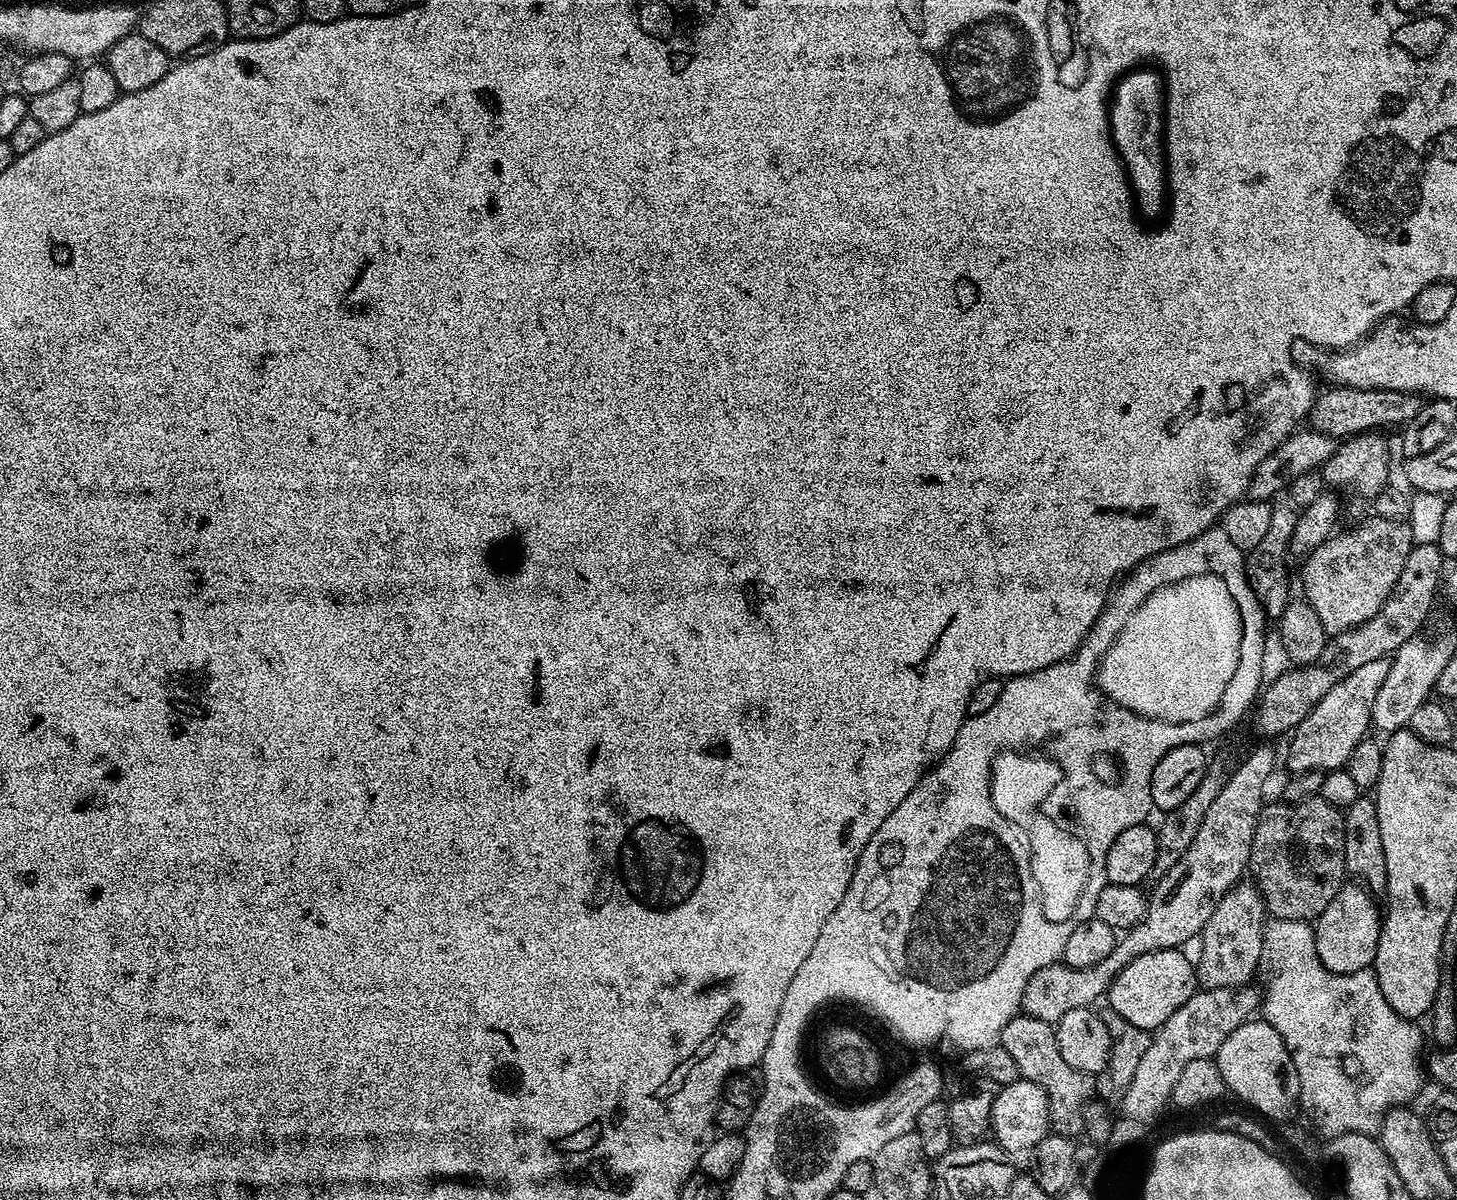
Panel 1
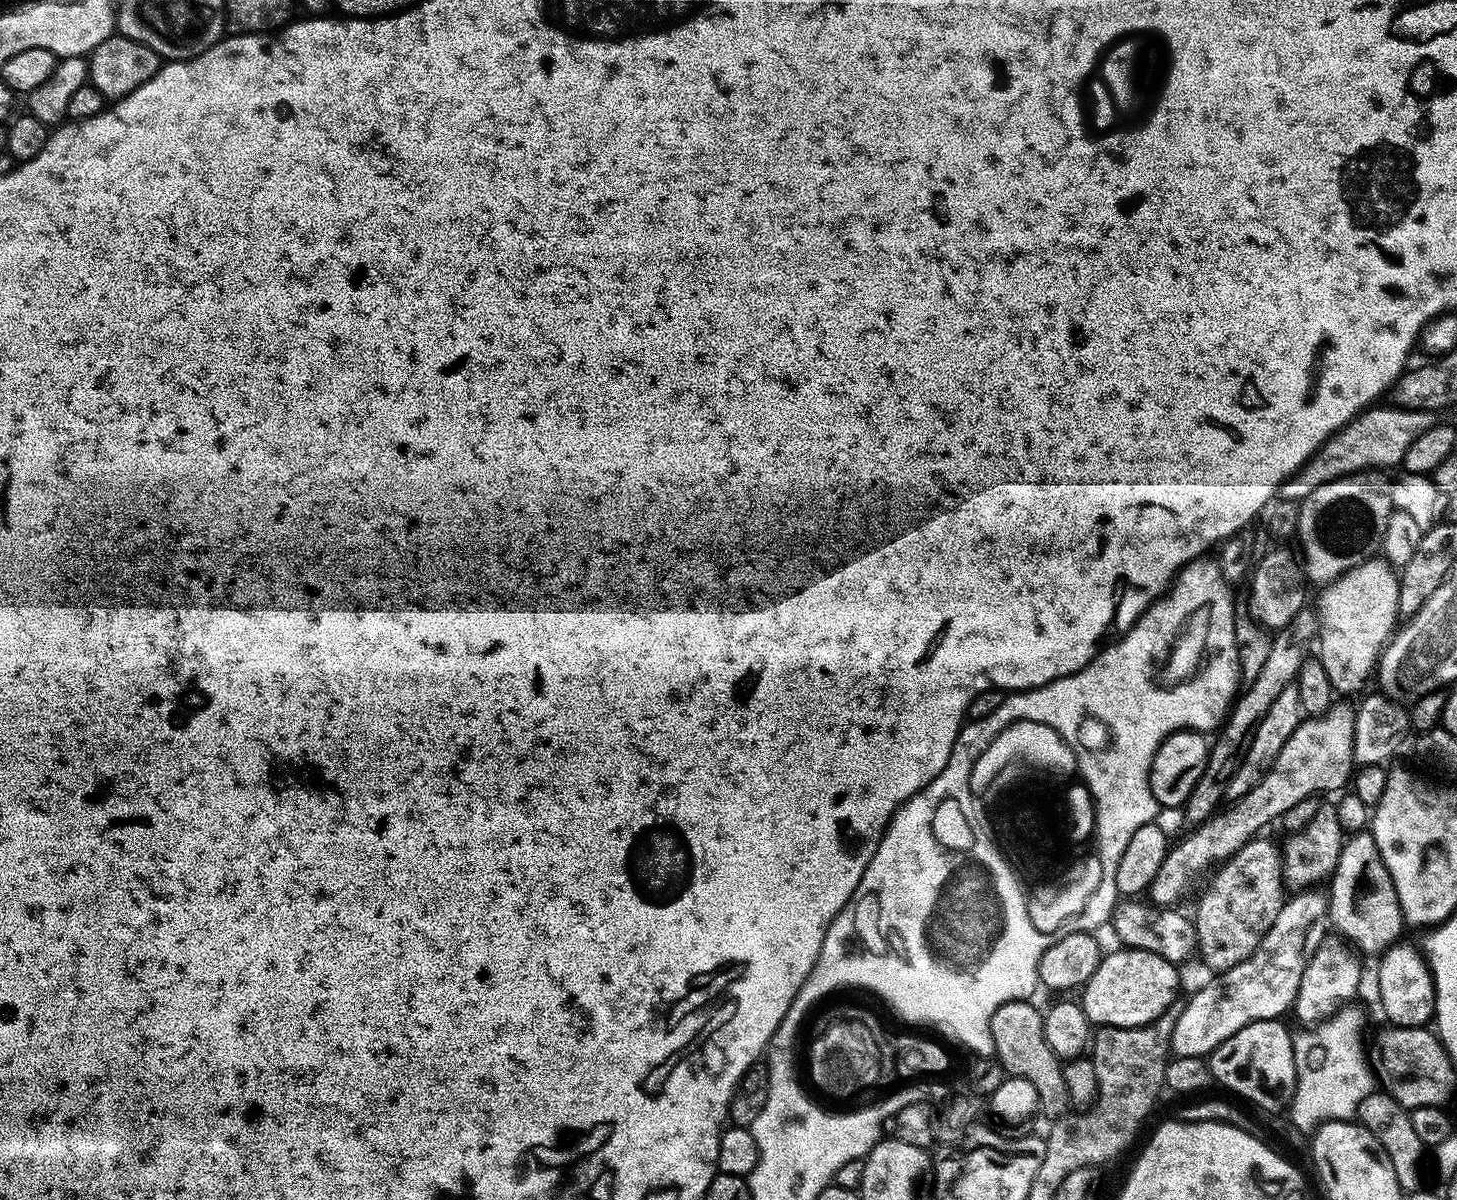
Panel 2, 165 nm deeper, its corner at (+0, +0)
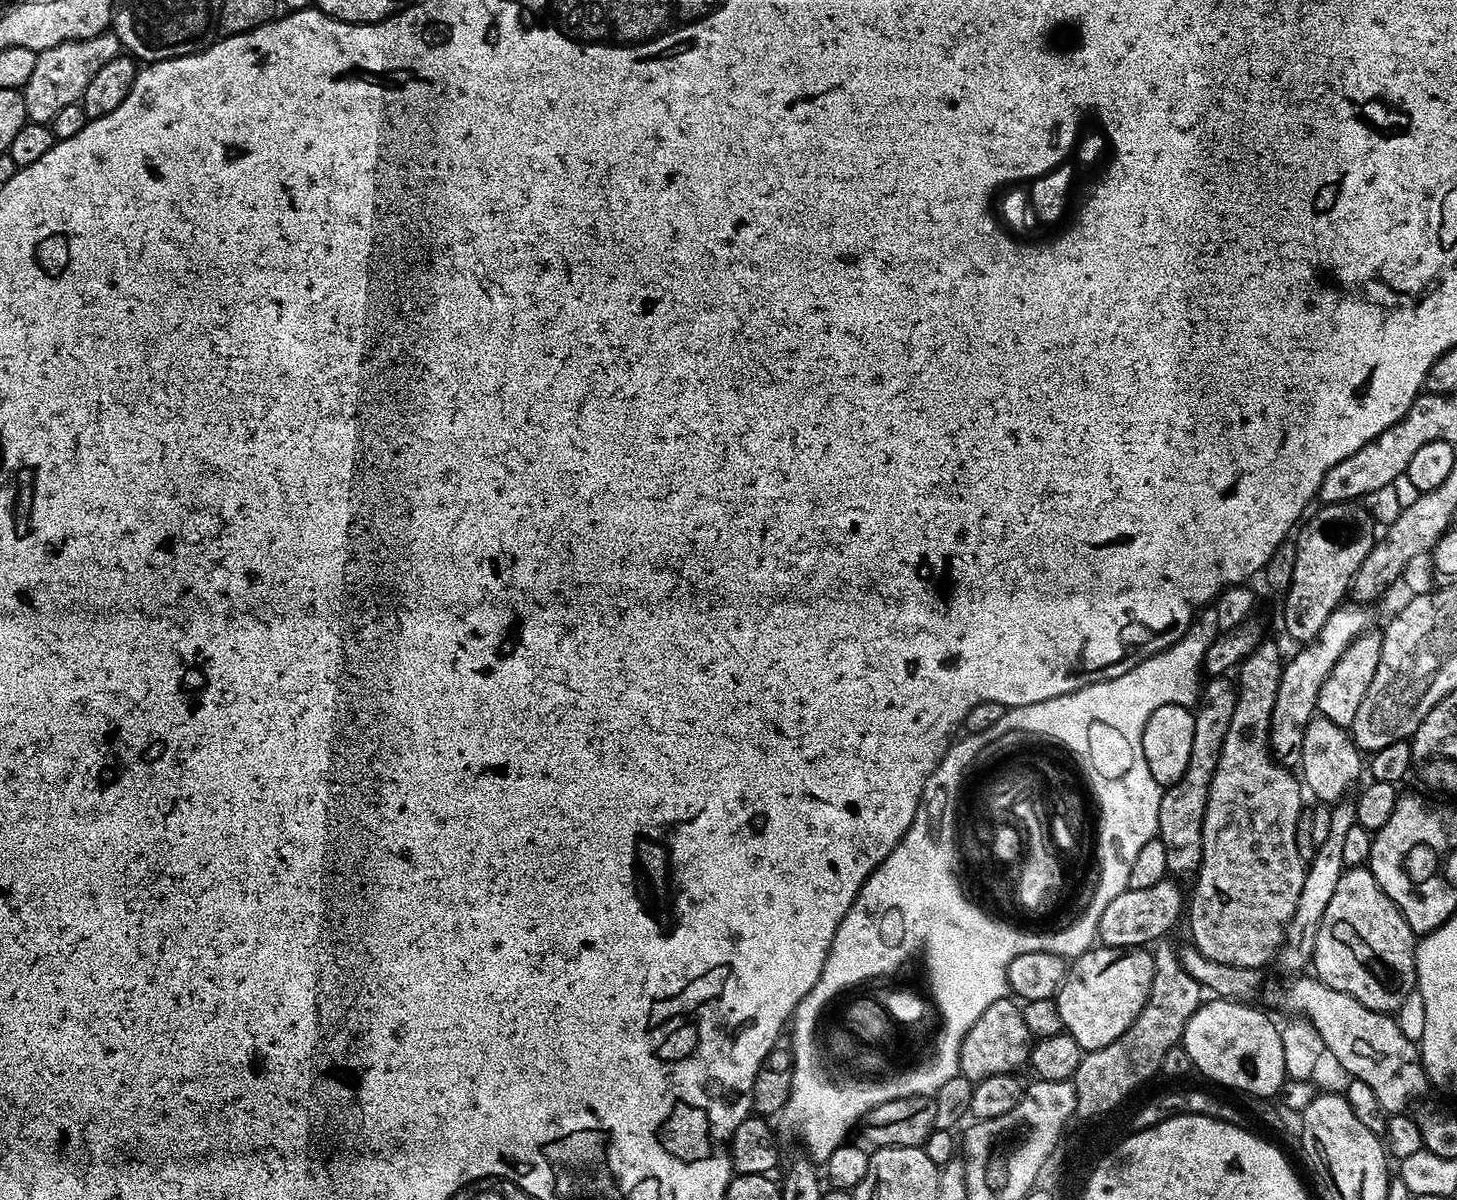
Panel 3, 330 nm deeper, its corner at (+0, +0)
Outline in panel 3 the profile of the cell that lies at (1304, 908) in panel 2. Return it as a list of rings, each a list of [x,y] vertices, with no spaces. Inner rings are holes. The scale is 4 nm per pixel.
[[[1340,802],[1331,809],[1331,812],[1332,821],[1328,824],[1328,833],[1325,834],[1324,841],[1322,839],[1319,841],[1314,858],[1307,861],[1302,894],[1292,915],[1292,921],[1286,929],[1286,942],[1280,945],[1278,965],[1280,964],[1284,972],[1300,974],[1311,965],[1312,951],[1318,934],[1318,926],[1322,922],[1322,914],[1326,906],[1330,906],[1330,898],[1334,898],[1338,878],[1342,878],[1346,867],[1342,862],[1342,849],[1350,826],[1356,823],[1356,806],[1352,802]]]

